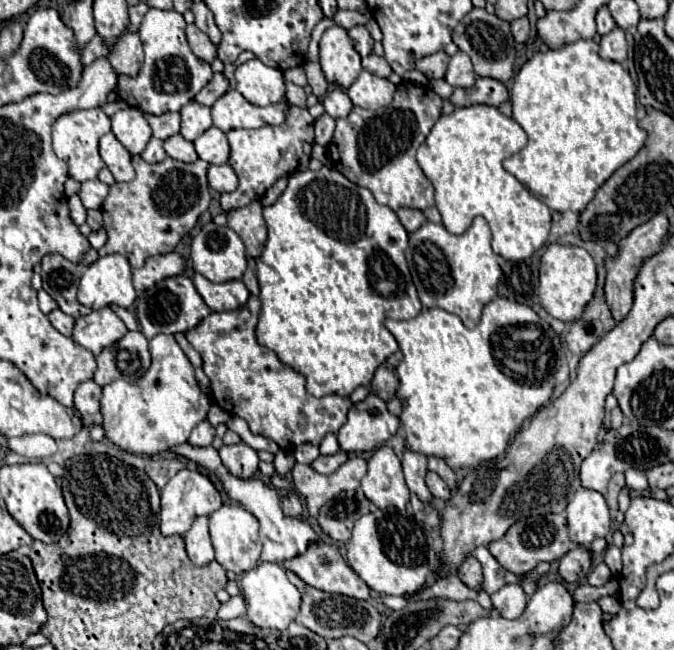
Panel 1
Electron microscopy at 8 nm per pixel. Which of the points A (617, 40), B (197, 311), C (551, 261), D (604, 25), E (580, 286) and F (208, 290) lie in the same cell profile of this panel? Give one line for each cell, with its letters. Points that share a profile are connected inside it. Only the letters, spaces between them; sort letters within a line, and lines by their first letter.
A
B
C E
D
F

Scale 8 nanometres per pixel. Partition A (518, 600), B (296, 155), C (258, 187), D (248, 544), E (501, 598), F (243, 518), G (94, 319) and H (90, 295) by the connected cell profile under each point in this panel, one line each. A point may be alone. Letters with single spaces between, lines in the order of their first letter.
A E
B C
D F
G
H

